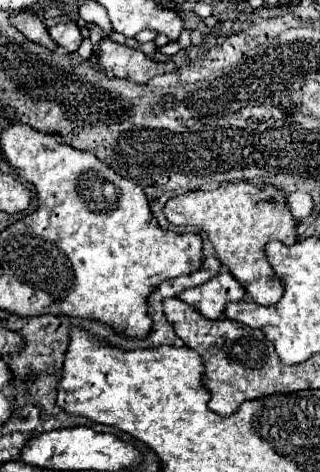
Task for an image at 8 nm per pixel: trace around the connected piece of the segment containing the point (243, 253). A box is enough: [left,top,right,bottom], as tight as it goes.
[165,181,297,305]

